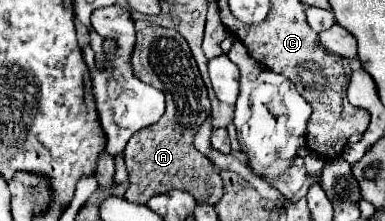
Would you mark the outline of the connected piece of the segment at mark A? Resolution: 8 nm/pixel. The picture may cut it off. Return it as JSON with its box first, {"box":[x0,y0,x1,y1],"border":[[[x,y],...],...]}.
{"box":[124,20,222,204],"border":[[[138,20],[136,32],[138,40],[132,54],[134,74],[138,74],[142,82],[164,92],[166,112],[154,126],[134,134],[126,146],[124,160],[130,174],[126,200],[132,204],[146,204],[150,196],[178,188],[190,192],[200,204],[216,204],[222,198],[222,178],[214,170],[214,164],[192,144],[198,126],[212,110],[188,42],[174,28],[164,28],[150,20]]]}

